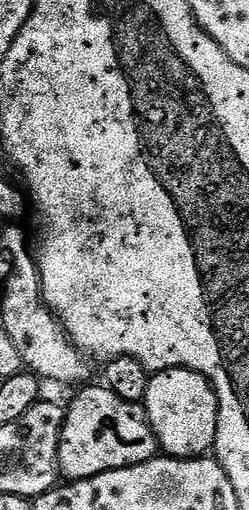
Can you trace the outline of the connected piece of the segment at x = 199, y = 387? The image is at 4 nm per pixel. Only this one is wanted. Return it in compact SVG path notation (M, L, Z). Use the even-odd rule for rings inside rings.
M190 368L152 373L143 405L162 453L173 458L201 458L216 445L221 403L213 384L203 374Z

